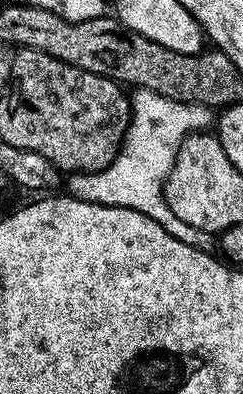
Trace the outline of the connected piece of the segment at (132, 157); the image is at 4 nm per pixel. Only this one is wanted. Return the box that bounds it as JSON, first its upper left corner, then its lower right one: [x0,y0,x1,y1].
[65,89,217,251]

